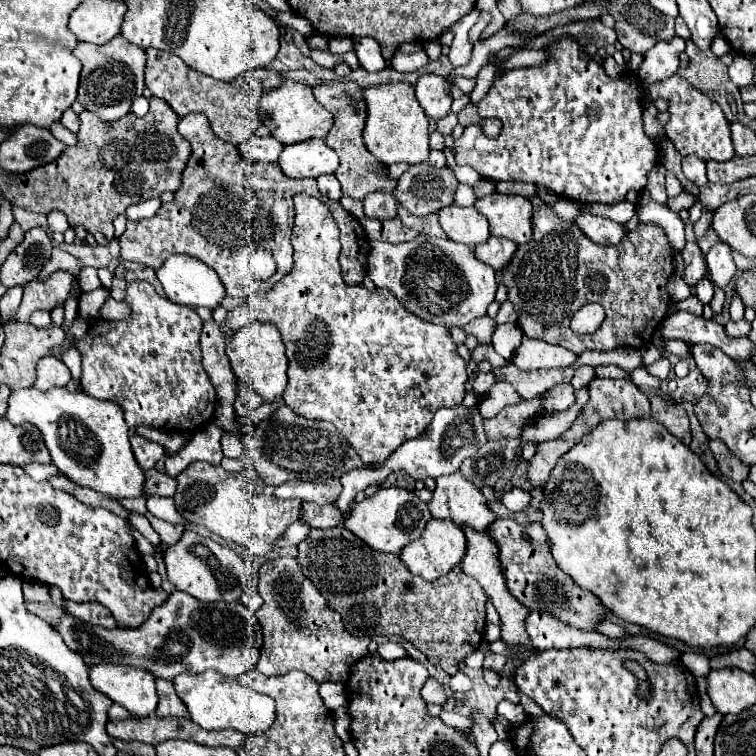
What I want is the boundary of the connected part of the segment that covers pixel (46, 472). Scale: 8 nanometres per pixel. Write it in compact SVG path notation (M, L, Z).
M24 464L22 468L24 468L24 470L30 474L30 478L34 478L34 480L50 480L52 476L58 474L56 466L52 466L52 464L48 464L48 466L40 466L40 464Z

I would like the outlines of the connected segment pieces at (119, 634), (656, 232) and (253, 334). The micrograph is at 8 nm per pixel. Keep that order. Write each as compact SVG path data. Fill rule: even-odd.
M172 592L168 602L154 608L150 618L138 628L106 630L102 626L86 624L82 620L70 616L68 612L64 612L60 616L60 620L54 628L56 628L56 632L60 632L66 646L84 658L86 666L94 666L100 662L126 664L126 666L136 666L136 668L148 670L156 678L166 678L166 680L172 680L174 676L182 674L182 672L200 674L204 670L216 670L222 676L238 678L240 674L244 674L246 670L256 666L256 658L258 658L260 646L262 646L262 630L260 630L258 618L240 600L230 602L230 604L228 602L200 602L192 596L188 596L186 592Z
M550 206L534 208L532 214L532 242L518 246L512 262L502 270L502 284L508 288L508 300L518 308L518 326L522 330L534 330L534 338L548 344L558 344L574 354L584 350L612 350L618 346L642 348L650 344L654 332L660 328L670 296L666 292L666 282L672 276L674 252L668 238L658 224L640 224L632 230L624 242L618 246L598 246L576 226L576 222L566 222ZM588 302L598 302L606 310L602 326L592 334L576 334L570 330L570 318L574 310Z
M250 322L244 328L240 328L236 334L232 334L226 340L226 356L230 360L230 366L238 376L250 384L264 402L274 402L276 398L282 396L286 388L286 354L284 354L284 344L280 338L280 332L268 324L268 322Z

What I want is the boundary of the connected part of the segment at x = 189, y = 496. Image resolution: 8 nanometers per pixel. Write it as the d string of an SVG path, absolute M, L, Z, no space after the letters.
M192 462L178 474L178 490L174 494L178 512L192 524L206 526L224 540L242 544L248 552L262 556L274 550L274 542L284 530L300 518L300 500L278 500L272 496L272 486L264 484L254 470L226 472L208 462Z

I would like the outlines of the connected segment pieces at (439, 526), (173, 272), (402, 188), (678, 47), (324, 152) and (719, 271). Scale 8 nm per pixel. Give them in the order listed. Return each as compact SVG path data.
M430 518L428 526L424 528L424 534L420 536L420 540L410 542L402 550L400 558L412 574L420 574L424 580L436 580L440 576L448 574L452 568L456 568L462 562L464 554L466 554L466 536L464 536L462 528L458 524L454 524L452 520Z
M176 254L172 258L168 258L158 270L156 270L158 280L164 286L166 298L176 302L176 304L184 304L190 308L198 308L198 306L206 306L206 308L216 308L222 298L226 296L226 288L220 282L218 274L204 262L196 260L196 258L188 258L186 254Z
M428 162L410 166L400 178L396 200L414 216L428 216L454 202L458 180L448 166L434 168Z
M674 36L664 42L656 42L652 50L644 54L644 62L640 66L638 78L644 84L653 84L675 74L680 64L680 54L686 48L686 40Z
M308 140L284 146L278 164L290 178L318 178L336 172L338 154L324 140Z
M718 242L706 254L706 260L708 260L708 270L710 270L712 284L724 290L732 282L734 272L736 272L736 264L732 260L732 250L724 242Z

